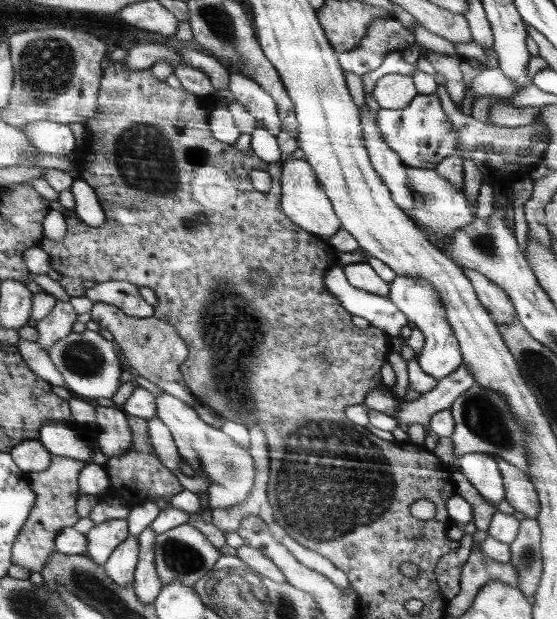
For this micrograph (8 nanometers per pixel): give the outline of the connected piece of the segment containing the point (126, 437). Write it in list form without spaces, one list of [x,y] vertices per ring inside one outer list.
[[[98,408],[96,426],[99,432],[95,438],[109,458],[126,455],[134,446],[134,433],[130,429],[129,417],[124,409]]]

